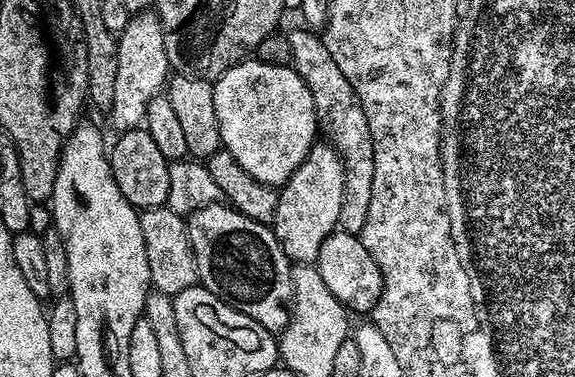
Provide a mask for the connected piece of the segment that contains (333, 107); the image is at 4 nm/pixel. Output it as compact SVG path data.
M308 29L300 30L288 32L291 53L293 54L291 66L294 71L299 73L299 77L305 82L311 93L320 134L327 137L327 142L339 153L341 164L345 167L345 196L343 197L343 205L339 205L337 226L342 231L360 236L363 221L367 219L367 209L371 205L371 185L375 181L375 149L373 148L371 127L367 125L367 117L363 113L363 105L359 105L359 97L355 93L355 89L351 89L351 81L347 81L347 77L343 77L343 73L339 73L339 65L335 65L331 53L327 53L324 38Z

